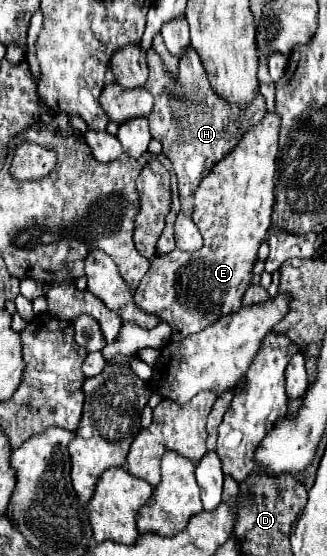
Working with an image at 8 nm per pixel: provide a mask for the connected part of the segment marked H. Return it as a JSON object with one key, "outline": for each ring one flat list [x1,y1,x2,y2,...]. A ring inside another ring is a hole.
{"outline":[[149,49,147,51,147,67,149,67,149,79,145,83,145,89,157,97,155,107,149,121,149,131,153,139,159,139,163,143,163,153,173,163,173,169,177,173,179,183,179,199,181,199,181,213,175,221,175,241,177,247,183,251,197,251,203,243,199,229,195,227,191,219,193,211,193,193,201,179,211,171,211,167,223,159,223,155,229,155,243,137,243,133,259,123,263,119,265,111,265,99,263,95,255,95,253,103,245,109,227,103,221,99,209,85,209,79,205,75,205,69,199,61,199,55,193,49,187,49,185,55,179,59,179,71,173,77,173,73,163,65,161,57]]}

